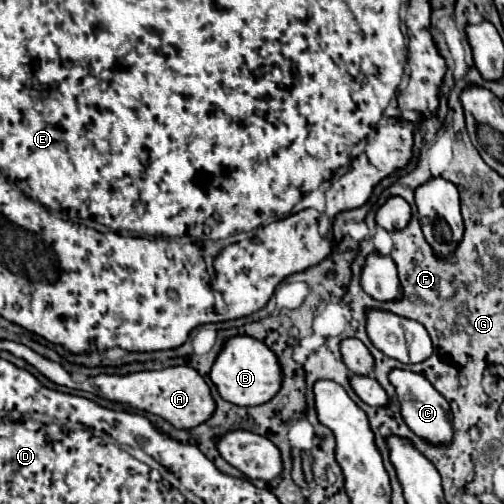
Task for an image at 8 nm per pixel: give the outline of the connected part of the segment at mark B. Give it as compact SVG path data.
M237 335L229 339L223 351L219 353L211 369L211 381L215 383L219 395L225 401L251 407L251 405L263 405L279 393L283 373L281 373L281 363L277 361L277 355L265 343L247 335Z

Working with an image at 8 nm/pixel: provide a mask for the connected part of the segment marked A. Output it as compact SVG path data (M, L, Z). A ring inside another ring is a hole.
M169 367L161 371L141 371L131 375L97 375L95 389L89 389L93 395L99 395L107 401L125 403L133 409L147 411L153 415L163 417L169 421L175 429L193 429L201 423L205 423L213 415L213 395L209 385L203 381L203 377L187 367Z

